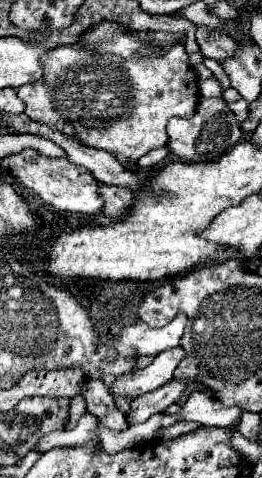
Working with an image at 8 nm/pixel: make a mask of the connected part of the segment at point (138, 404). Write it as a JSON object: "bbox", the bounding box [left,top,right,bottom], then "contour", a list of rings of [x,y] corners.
{"bbox":[128,379,200,423],"contour":[[[176,379],[176,381],[170,381],[170,383],[162,385],[156,391],[150,391],[150,393],[144,393],[144,395],[136,397],[132,401],[132,411],[130,411],[128,419],[132,423],[142,423],[156,413],[164,413],[166,407],[170,407],[172,403],[182,399],[184,391],[188,387],[194,387],[194,385],[200,385],[200,383],[198,381],[178,381]]]}

